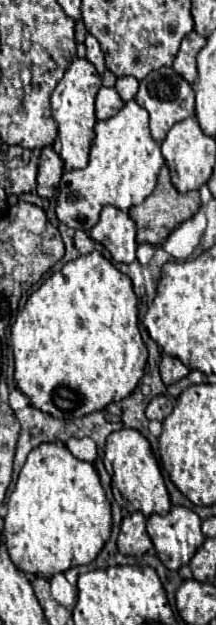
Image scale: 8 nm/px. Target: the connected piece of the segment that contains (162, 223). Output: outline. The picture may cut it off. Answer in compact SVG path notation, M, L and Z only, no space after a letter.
M164 166L160 170L158 186L154 188L154 192L140 206L132 206L130 208L130 218L136 222L136 242L138 244L162 246L166 242L166 238L170 236L170 232L174 228L178 228L182 222L190 220L198 210L200 210L200 196L198 196L198 192L190 192L190 194L176 192L176 188L170 182L168 168Z

